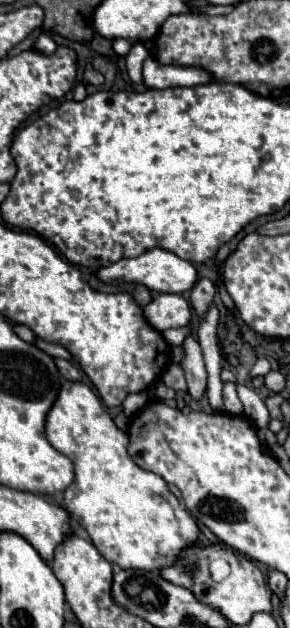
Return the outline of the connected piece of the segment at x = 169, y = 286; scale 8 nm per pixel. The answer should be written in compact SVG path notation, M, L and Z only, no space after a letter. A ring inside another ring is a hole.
M151 249L139 257L133 259L121 259L109 267L99 269L99 279L105 283L119 283L119 281L135 281L141 285L147 285L151 291L157 293L183 293L193 289L195 281L197 281L197 271L193 267L193 263L177 257L171 251L165 249Z

